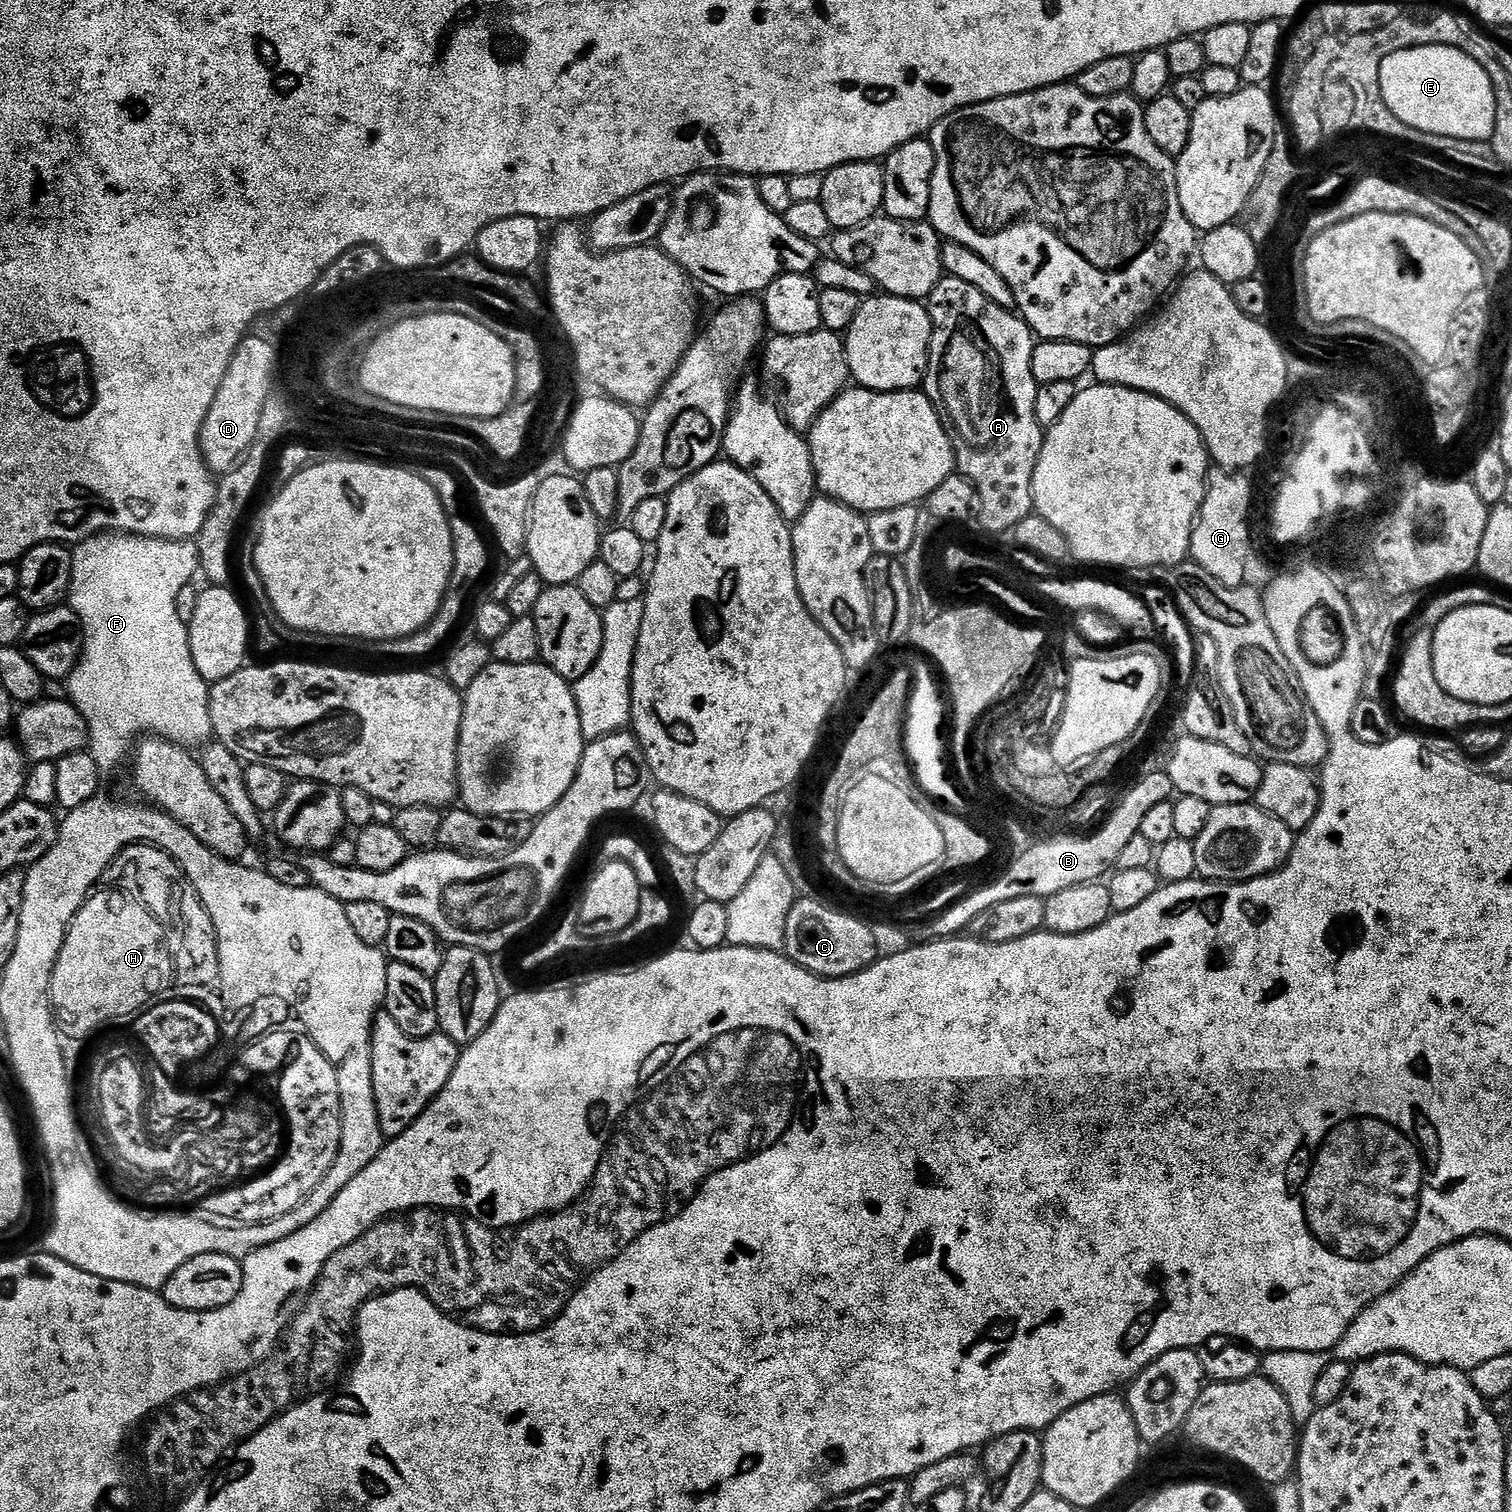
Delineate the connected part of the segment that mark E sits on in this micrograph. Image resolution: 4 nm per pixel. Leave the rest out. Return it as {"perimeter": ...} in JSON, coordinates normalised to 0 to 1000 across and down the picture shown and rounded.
{"perimeter":[[[956,29],[938,30],[937,32],[925,32],[922,36],[914,38],[913,42],[913,62],[919,70],[922,78],[930,81],[938,87],[951,89],[956,91],[965,93],[986,93],[989,83],[989,63],[985,54],[985,49],[972,36]]]}

